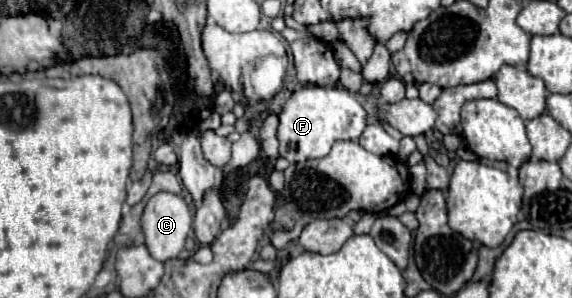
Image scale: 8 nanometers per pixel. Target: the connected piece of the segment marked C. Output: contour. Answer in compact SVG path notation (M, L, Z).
M157 192L155 196L151 196L151 200L147 202L143 216L141 216L145 246L149 248L151 256L161 262L177 258L181 254L181 250L185 248L185 238L191 230L191 222L193 222L193 218L191 218L189 206L183 200L183 196L171 194L171 192Z

